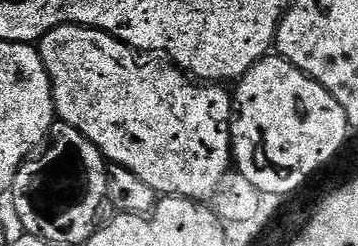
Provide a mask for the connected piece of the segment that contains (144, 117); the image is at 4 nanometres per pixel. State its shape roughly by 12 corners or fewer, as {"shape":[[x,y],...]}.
{"shape":[[103,29],[36,48],[54,111],[159,195],[232,169],[232,97]]}

